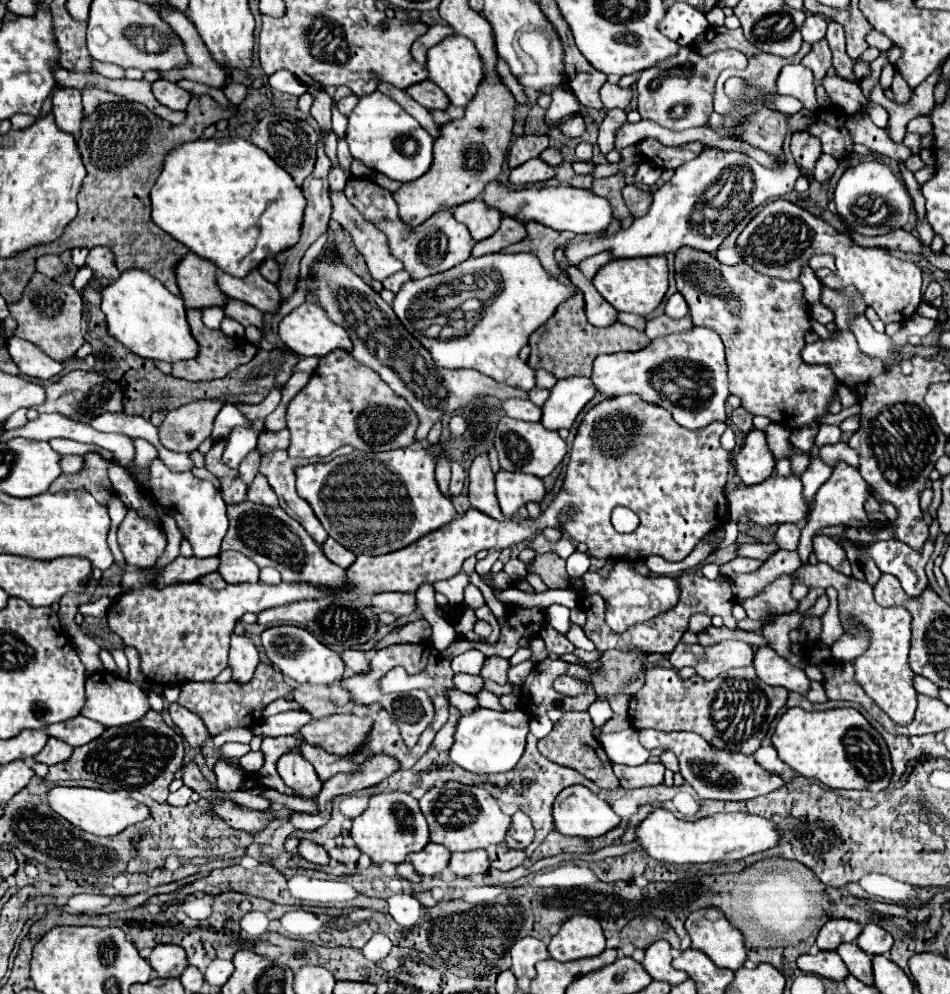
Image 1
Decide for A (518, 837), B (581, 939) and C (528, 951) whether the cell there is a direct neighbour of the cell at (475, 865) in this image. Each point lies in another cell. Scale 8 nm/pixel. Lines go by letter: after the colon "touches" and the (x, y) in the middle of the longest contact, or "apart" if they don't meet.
A: apart
B: apart
C: apart

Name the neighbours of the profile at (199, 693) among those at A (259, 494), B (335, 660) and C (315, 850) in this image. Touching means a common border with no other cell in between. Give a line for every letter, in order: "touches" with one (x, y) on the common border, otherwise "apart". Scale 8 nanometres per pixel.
A: apart
B: touches (278, 669)
C: apart

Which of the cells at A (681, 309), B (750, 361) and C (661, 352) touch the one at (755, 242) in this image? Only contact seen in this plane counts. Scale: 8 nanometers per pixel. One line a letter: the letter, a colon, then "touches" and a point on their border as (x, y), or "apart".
A: apart
B: touches (767, 275)
C: apart

